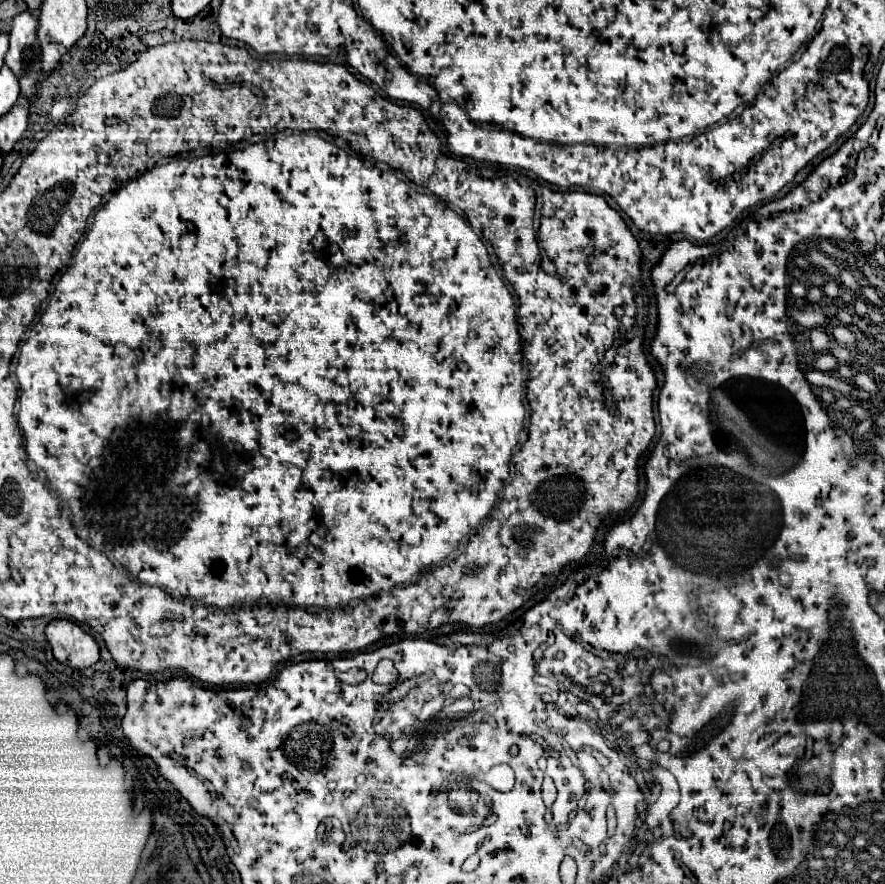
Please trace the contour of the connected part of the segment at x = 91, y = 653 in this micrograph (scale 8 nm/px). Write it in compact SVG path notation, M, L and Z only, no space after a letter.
M51 620L45 628L53 656L73 668L89 668L99 660L99 644L71 620Z

